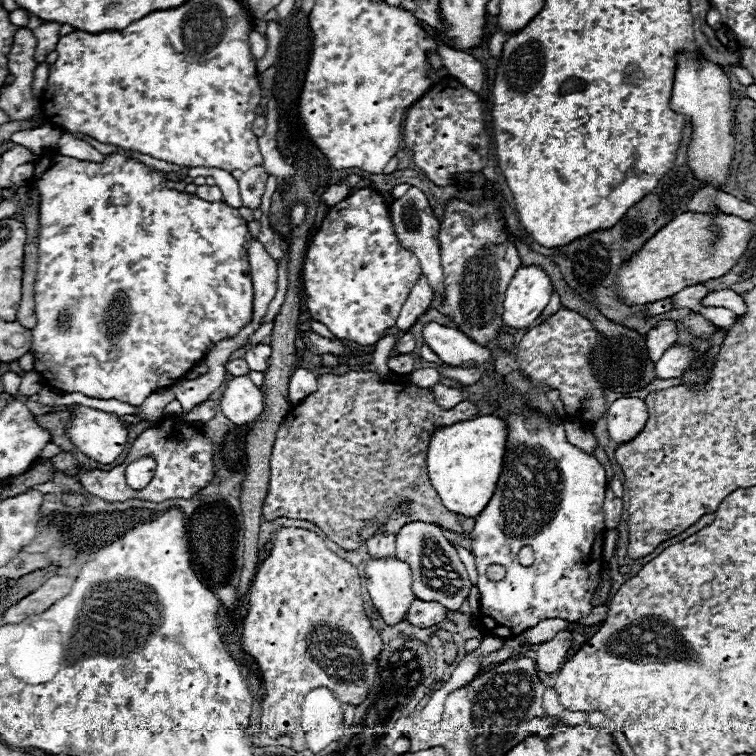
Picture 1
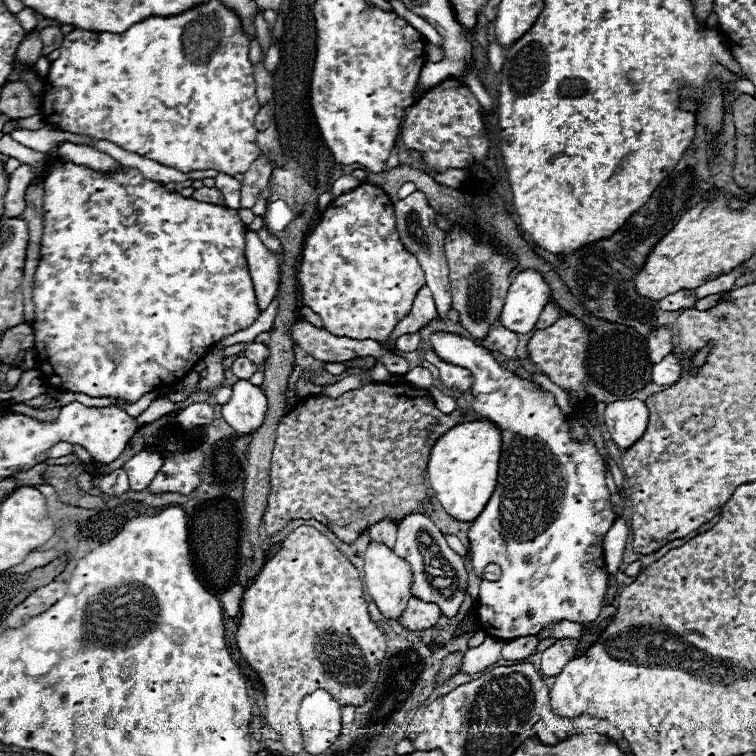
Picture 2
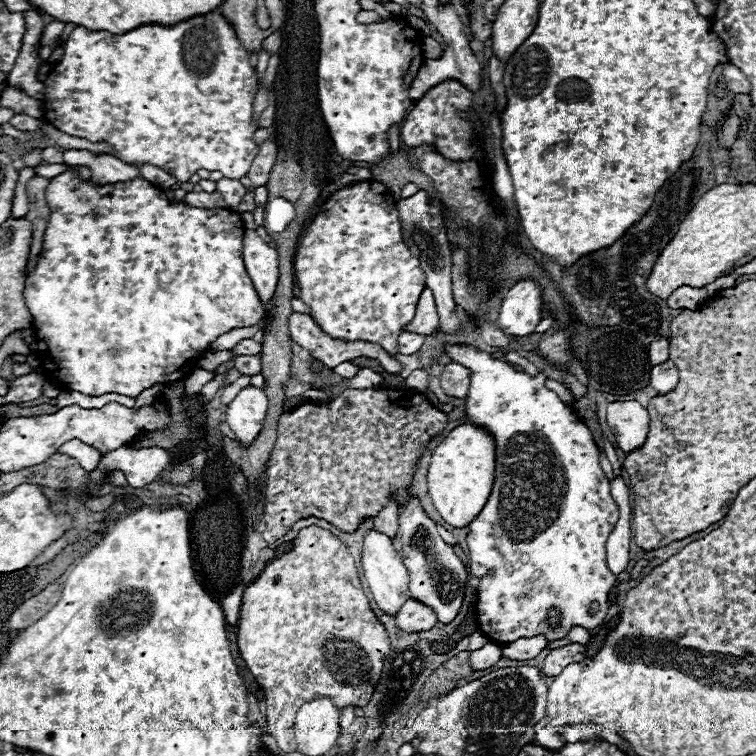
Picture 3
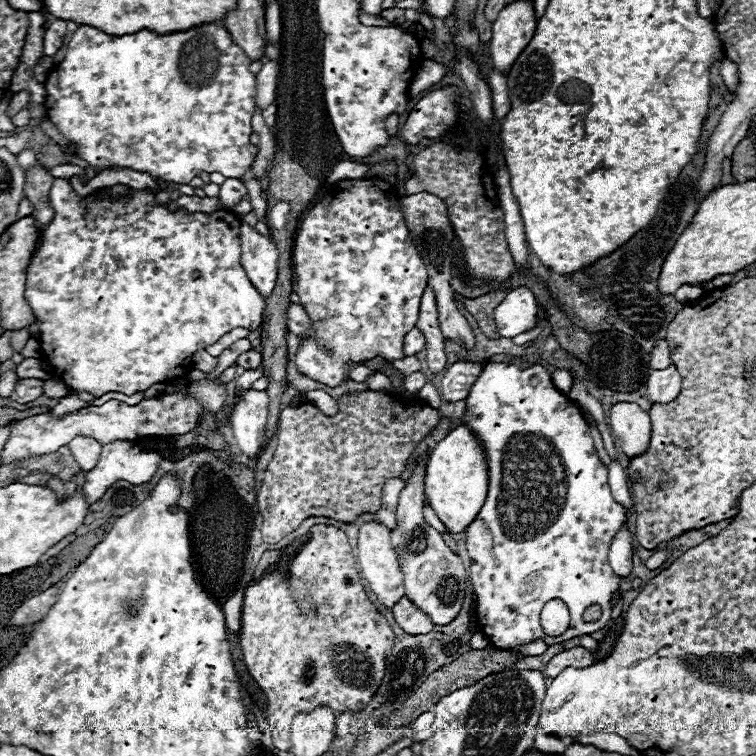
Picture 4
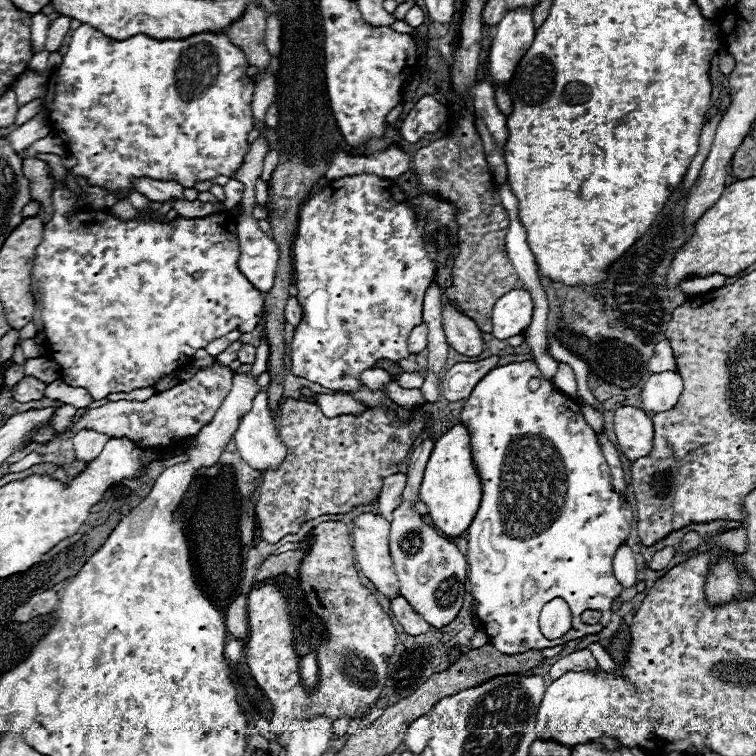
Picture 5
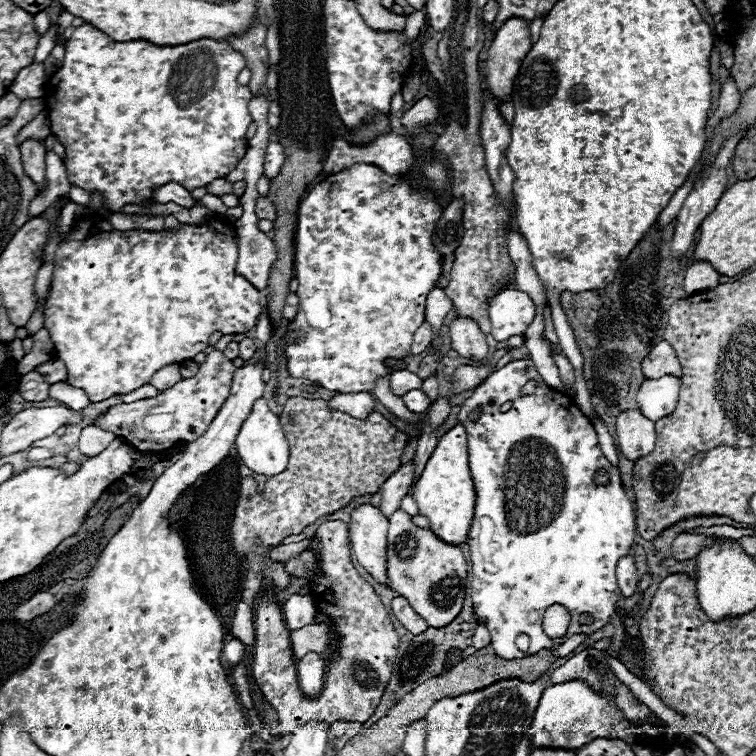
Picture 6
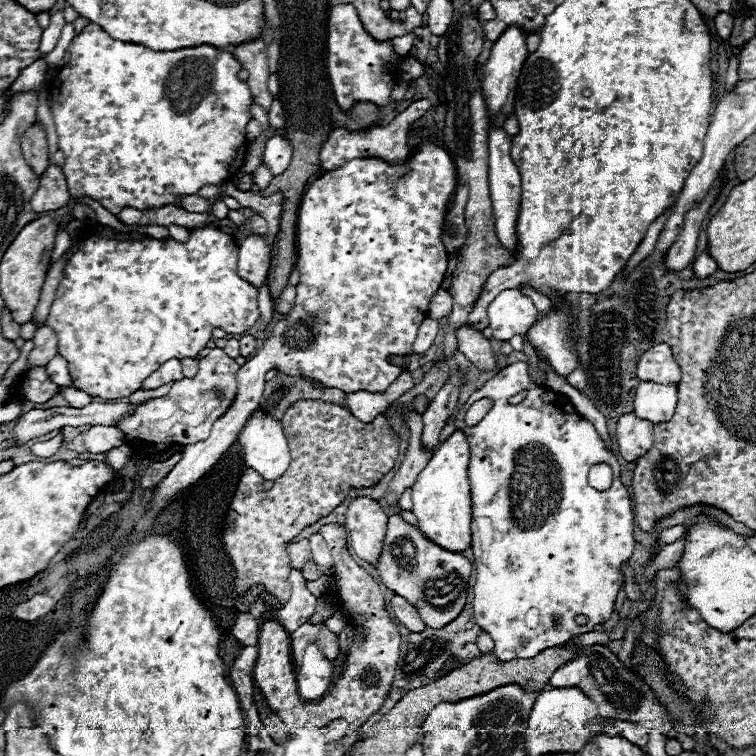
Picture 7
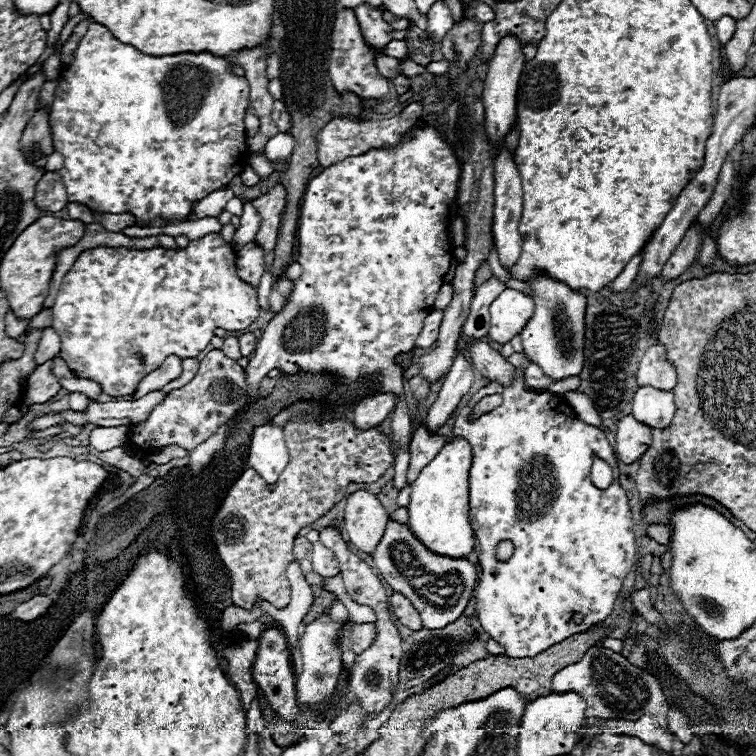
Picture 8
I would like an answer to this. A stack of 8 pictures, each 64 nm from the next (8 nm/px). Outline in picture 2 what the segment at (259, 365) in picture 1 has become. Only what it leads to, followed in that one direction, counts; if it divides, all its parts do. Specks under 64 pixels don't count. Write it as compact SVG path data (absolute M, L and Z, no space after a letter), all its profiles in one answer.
M248 342L242 352L244 352L244 356L248 356L248 360L252 360L258 366L262 366L266 356L268 356L268 348L264 344L258 344L258 342Z

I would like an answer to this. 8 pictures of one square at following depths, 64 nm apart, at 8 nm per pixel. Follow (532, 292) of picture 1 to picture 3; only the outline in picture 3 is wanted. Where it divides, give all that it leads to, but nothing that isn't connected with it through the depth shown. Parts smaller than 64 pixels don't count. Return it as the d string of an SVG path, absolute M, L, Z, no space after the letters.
M522 280L512 286L500 306L498 326L508 336L532 334L542 316L542 288L534 280Z

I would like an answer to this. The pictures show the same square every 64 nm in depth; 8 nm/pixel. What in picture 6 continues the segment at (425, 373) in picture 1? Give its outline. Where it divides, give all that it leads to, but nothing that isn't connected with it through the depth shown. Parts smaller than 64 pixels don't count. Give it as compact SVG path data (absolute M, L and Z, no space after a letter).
M408 370L394 372L392 378L390 378L390 390L392 390L392 394L396 394L396 396L402 396L402 394L406 394L408 390L420 388L420 386L422 386L422 378L418 378L416 374L412 374L412 372L408 372Z

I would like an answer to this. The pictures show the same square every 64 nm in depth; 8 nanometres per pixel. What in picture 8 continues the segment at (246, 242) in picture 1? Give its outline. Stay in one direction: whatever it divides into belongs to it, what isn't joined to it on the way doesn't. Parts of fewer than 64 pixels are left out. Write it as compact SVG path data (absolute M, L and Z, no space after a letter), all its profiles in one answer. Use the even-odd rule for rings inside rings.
M208 234L200 240L192 240L190 246L186 250L166 250L166 248L154 248L154 250L126 250L126 248L92 248L86 250L78 256L78 260L74 262L74 266L66 272L60 288L58 288L58 296L54 300L52 306L52 314L54 314L54 322L52 328L60 334L62 338L62 348L60 348L60 356L66 360L68 368L78 376L78 378L88 378L94 380L102 386L104 394L110 396L126 396L126 394L134 394L140 380L144 378L144 374L156 370L156 366L160 366L168 356L176 354L178 358L196 358L202 350L206 350L208 342L214 336L216 328L224 328L224 330L246 330L260 314L260 306L256 300L256 288L252 288L250 284L242 282L236 276L236 256L234 252L224 244L220 234ZM134 352L140 352L146 358L146 364L142 364Z

